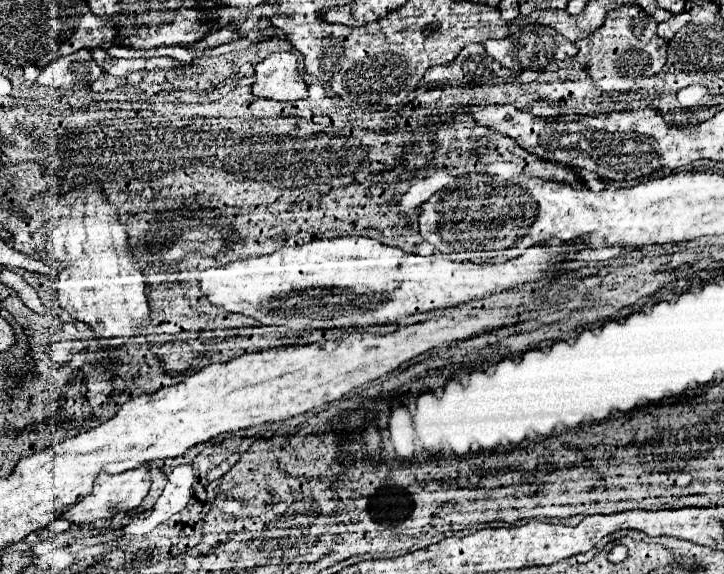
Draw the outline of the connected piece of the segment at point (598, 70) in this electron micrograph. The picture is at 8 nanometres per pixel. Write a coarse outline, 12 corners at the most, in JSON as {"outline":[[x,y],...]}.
{"outline":[[609,12],[577,42],[595,86],[627,92],[667,62],[657,22]]}

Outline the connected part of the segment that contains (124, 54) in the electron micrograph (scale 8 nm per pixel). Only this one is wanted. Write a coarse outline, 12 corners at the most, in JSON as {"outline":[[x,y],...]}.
{"outline":[[111,46],[107,50],[115,58],[143,56],[143,50],[125,46]]}

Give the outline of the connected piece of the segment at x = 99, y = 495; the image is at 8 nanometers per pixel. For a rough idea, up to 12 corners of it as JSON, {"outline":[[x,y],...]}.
{"outline":[[147,466],[101,476],[63,518],[107,526],[149,494]]}

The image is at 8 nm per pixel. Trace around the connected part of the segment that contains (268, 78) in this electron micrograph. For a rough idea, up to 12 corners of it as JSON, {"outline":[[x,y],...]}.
{"outline":[[275,52],[257,64],[253,94],[307,98],[297,56]]}

